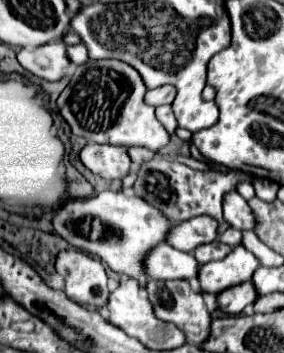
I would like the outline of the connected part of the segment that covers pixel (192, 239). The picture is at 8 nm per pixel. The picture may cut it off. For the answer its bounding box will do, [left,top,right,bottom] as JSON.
[166,216,216,252]

